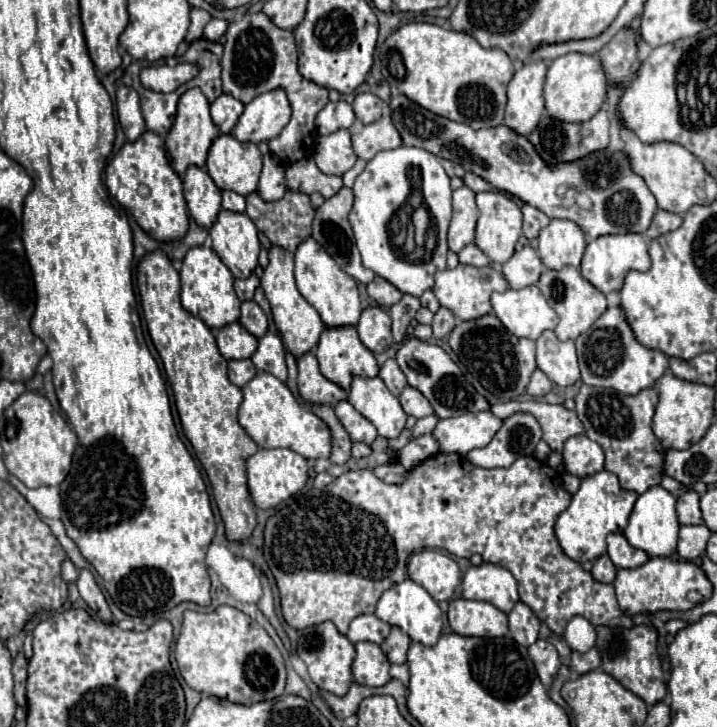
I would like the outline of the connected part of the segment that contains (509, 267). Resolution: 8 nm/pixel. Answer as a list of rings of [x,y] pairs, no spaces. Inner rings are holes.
[[[520,247],[504,265],[502,275],[508,281],[512,289],[522,289],[528,285],[534,285],[538,277],[542,275],[544,265],[540,261],[540,255],[530,247]]]

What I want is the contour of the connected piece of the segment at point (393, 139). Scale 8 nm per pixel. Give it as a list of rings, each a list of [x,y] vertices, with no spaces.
[[[384,115],[376,123],[364,125],[360,133],[352,135],[354,153],[364,161],[370,161],[378,151],[396,149],[400,145],[402,145],[402,139],[388,115]]]

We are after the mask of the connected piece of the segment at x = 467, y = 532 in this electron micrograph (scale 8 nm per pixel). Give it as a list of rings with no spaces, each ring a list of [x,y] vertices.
[[[436,453],[408,471],[406,481],[398,485],[386,485],[370,469],[362,469],[340,475],[324,489],[310,489],[308,493],[290,497],[266,523],[264,557],[280,591],[284,621],[294,629],[332,621],[346,635],[354,617],[374,613],[378,597],[390,585],[406,579],[408,557],[424,547],[444,549],[466,559],[478,553],[486,563],[508,569],[518,581],[520,601],[556,635],[562,635],[566,623],[576,615],[586,617],[594,625],[632,629],[634,621],[620,611],[614,587],[594,581],[558,545],[554,525],[558,515],[568,509],[570,497],[564,485],[560,485],[558,471],[534,457],[518,457],[508,469],[482,469],[458,453]]]

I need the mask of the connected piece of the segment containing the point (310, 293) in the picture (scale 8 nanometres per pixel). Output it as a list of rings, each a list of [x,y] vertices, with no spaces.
[[[310,237],[296,249],[294,261],[296,261],[294,273],[296,273],[298,291],[318,311],[324,325],[330,327],[330,329],[334,329],[338,325],[356,325],[358,317],[362,313],[356,281],[352,277],[348,277],[342,269],[338,269],[338,265],[324,251],[324,247]]]

